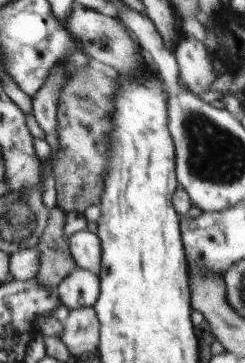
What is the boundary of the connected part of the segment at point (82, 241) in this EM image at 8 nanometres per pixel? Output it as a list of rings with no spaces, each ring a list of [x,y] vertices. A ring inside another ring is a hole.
[[[88,229],[77,231],[69,237],[69,249],[78,268],[98,275],[101,271],[101,240]]]

